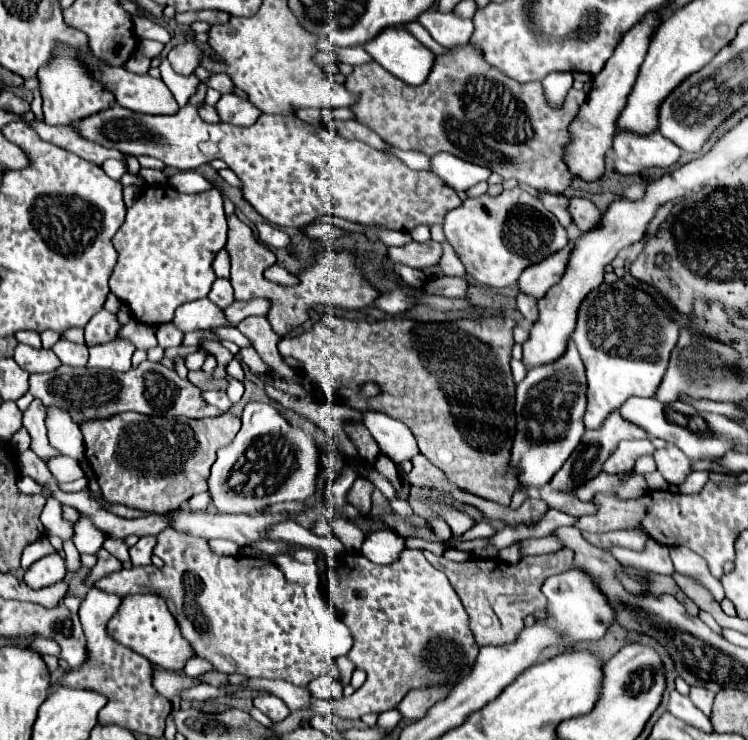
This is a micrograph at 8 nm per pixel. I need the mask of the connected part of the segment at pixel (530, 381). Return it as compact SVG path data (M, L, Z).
M573 340L569 342L567 352L557 362L529 370L527 376L517 384L517 432L509 458L509 468L517 470L517 488L529 490L535 486L545 486L559 472L571 452L579 446L585 432L585 390L585 368L577 348L573 346Z

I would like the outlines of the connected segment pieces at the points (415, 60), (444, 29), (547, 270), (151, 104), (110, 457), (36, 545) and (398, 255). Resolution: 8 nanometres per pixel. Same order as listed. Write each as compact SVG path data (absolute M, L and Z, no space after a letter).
M405 28L383 30L373 42L369 42L369 46L363 48L369 50L373 60L385 70L411 86L423 84L435 64L433 52Z
M437 10L433 12L423 12L419 16L419 22L429 30L429 34L445 48L455 48L463 46L469 42L473 34L473 22L457 18L455 14L447 12L441 14Z
M569 240L569 244L563 250L547 256L545 260L541 260L541 262L537 262L533 266L529 266L521 274L521 278L517 282L519 284L519 290L525 292L525 294L529 294L529 296L535 296L537 300L543 298L545 292L553 284L557 284L561 280L561 276L565 272L565 266L569 262L569 256L573 252L573 242L575 240Z
M93 58L91 64L97 80L113 90L117 104L139 114L177 114L179 104L163 80L149 74L131 74L125 68L95 66Z
M125 412L105 420L85 422L81 432L85 438L85 458L95 470L104 498L111 503L161 514L183 506L189 496L207 490L205 478L209 476L215 452L227 446L239 428L241 420L231 414L205 420L171 420Z
M41 538L41 540L29 544L22 554L21 568L27 570L33 562L37 562L39 558L43 558L43 556L47 556L47 554L51 554L51 552L53 552L53 548L51 548L51 544L47 542L47 538Z
M429 240L429 242L409 242L401 248L387 248L387 258L399 266L405 264L409 268L417 268L417 270L425 270L429 266L435 266L439 262L443 254L441 244Z

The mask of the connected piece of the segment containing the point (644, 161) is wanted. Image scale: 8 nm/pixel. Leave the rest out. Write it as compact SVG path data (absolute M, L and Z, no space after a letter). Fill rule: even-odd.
M619 132L613 142L615 166L621 174L639 174L645 168L669 168L681 158L681 150L659 132L637 136Z

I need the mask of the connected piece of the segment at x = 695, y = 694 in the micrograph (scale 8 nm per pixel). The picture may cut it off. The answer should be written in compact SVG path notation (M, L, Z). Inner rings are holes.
M693 686L691 688L691 692L689 692L689 698L691 698L691 702L703 712L703 714L711 714L711 704L713 704L713 692L709 692L709 690L705 690L705 688L697 688L697 686Z

